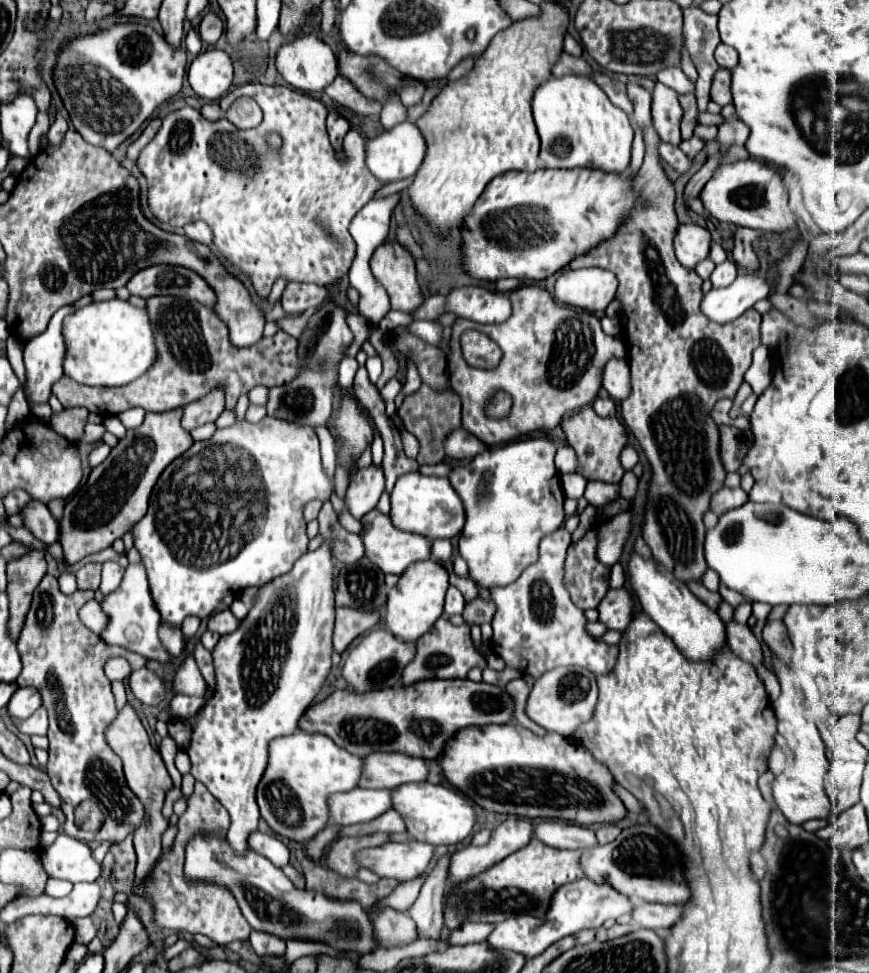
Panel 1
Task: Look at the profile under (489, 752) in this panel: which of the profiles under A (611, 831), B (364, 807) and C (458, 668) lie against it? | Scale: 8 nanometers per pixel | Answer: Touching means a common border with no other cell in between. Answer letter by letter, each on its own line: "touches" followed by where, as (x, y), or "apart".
A: touches (605, 823)
B: apart
C: apart

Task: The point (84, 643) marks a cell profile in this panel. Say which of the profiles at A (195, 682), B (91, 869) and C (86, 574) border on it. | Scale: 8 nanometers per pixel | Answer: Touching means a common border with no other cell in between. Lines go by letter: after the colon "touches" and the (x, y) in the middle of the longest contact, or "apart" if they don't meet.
A: apart
B: touches (69, 835)
C: touches (86, 589)

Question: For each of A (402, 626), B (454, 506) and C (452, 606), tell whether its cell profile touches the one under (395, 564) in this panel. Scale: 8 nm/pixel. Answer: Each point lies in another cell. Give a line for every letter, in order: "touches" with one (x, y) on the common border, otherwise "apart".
A: touches (413, 563)
B: touches (406, 530)
C: apart

